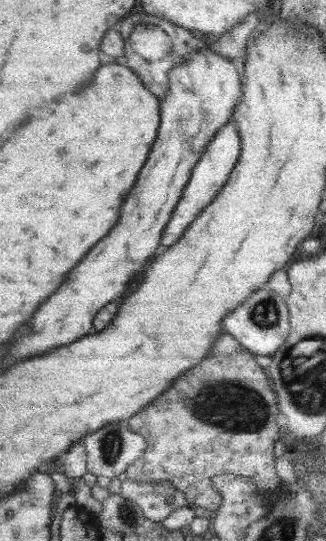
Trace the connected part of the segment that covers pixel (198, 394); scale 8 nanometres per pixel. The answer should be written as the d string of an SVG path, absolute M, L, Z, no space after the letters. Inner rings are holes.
M221 333L221 337L215 341L210 353L205 355L201 364L191 369L191 373L177 379L159 399L155 398L153 403L126 420L129 430L143 436L146 444L143 455L126 469L126 477L145 483L168 481L185 494L191 507L207 508L214 513L222 501L221 494L212 486L214 475L235 474L251 478L262 494L281 487L282 481L274 466L273 445L286 438L285 433L279 433L275 423L275 417L279 415L277 397L269 387L265 371L257 365L256 354L228 333Z

